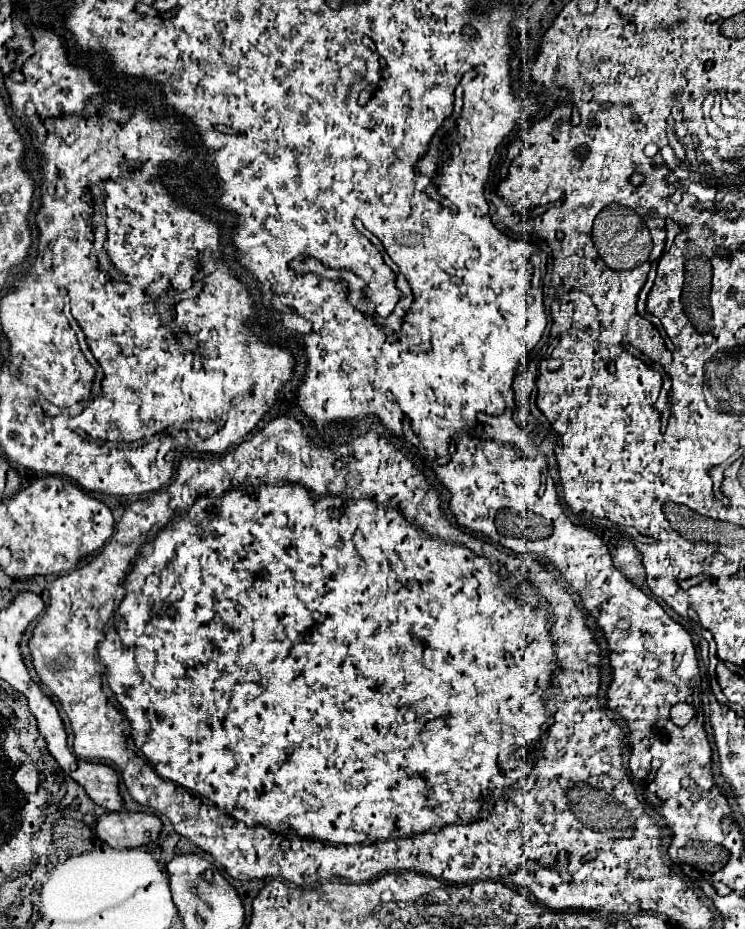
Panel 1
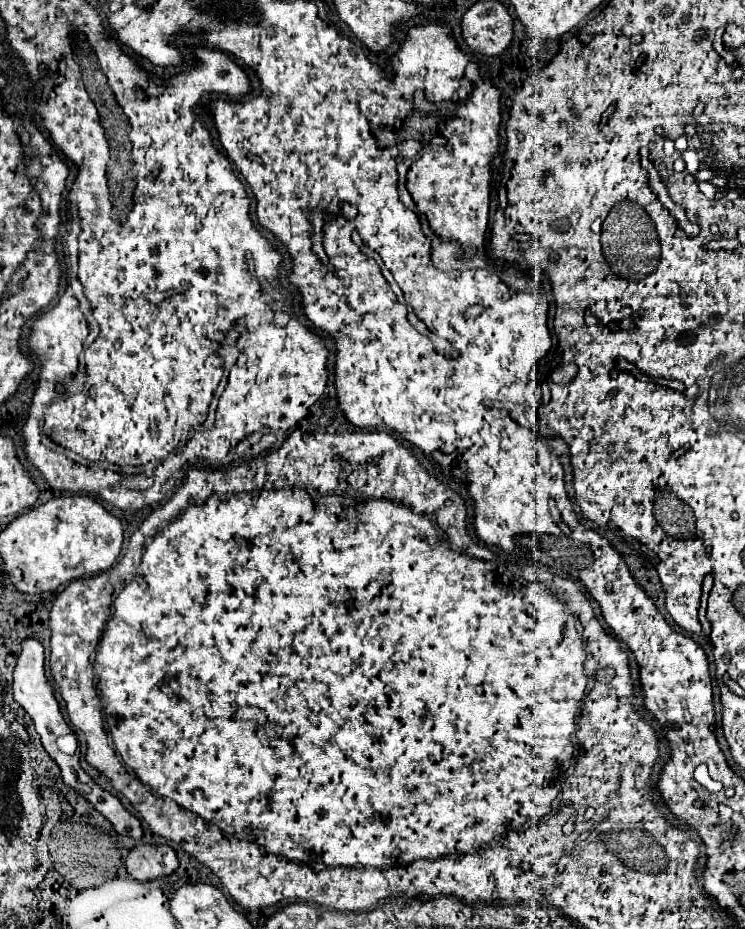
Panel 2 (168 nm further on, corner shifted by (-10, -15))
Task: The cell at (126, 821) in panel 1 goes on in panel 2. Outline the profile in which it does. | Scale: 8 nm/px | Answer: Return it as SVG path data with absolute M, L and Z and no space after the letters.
M143 844L129 852L125 866L131 878L141 882L153 882L161 876L173 874L179 866L179 860L171 846Z

